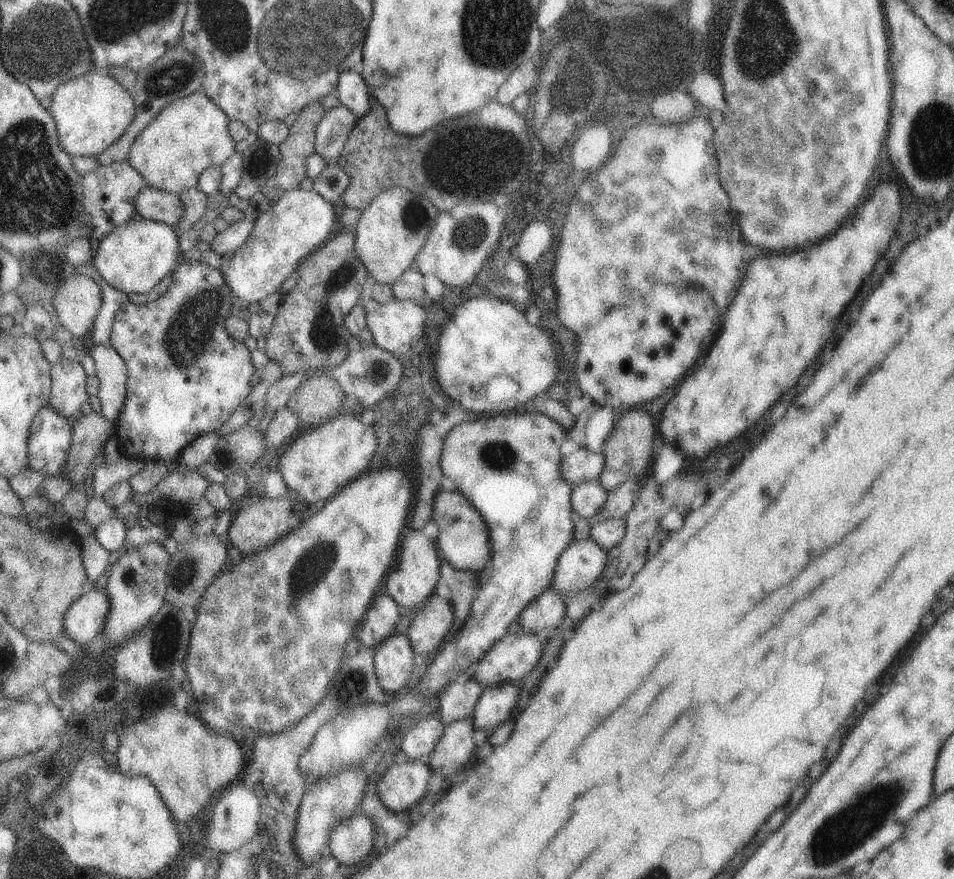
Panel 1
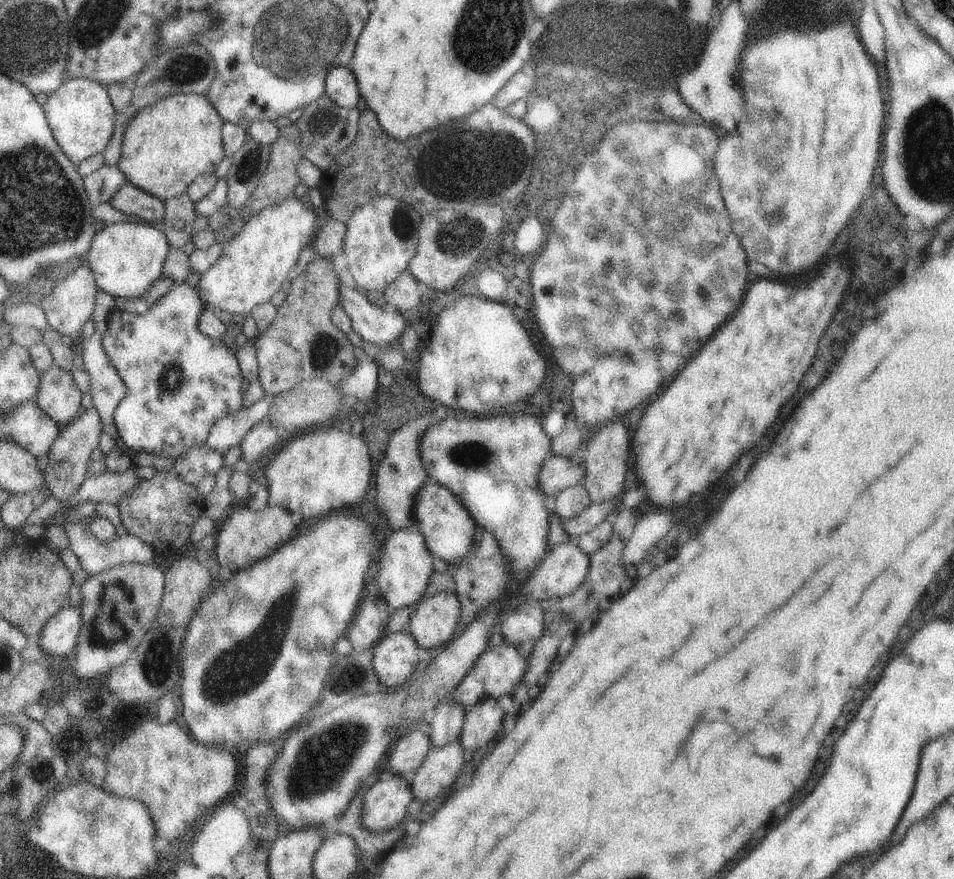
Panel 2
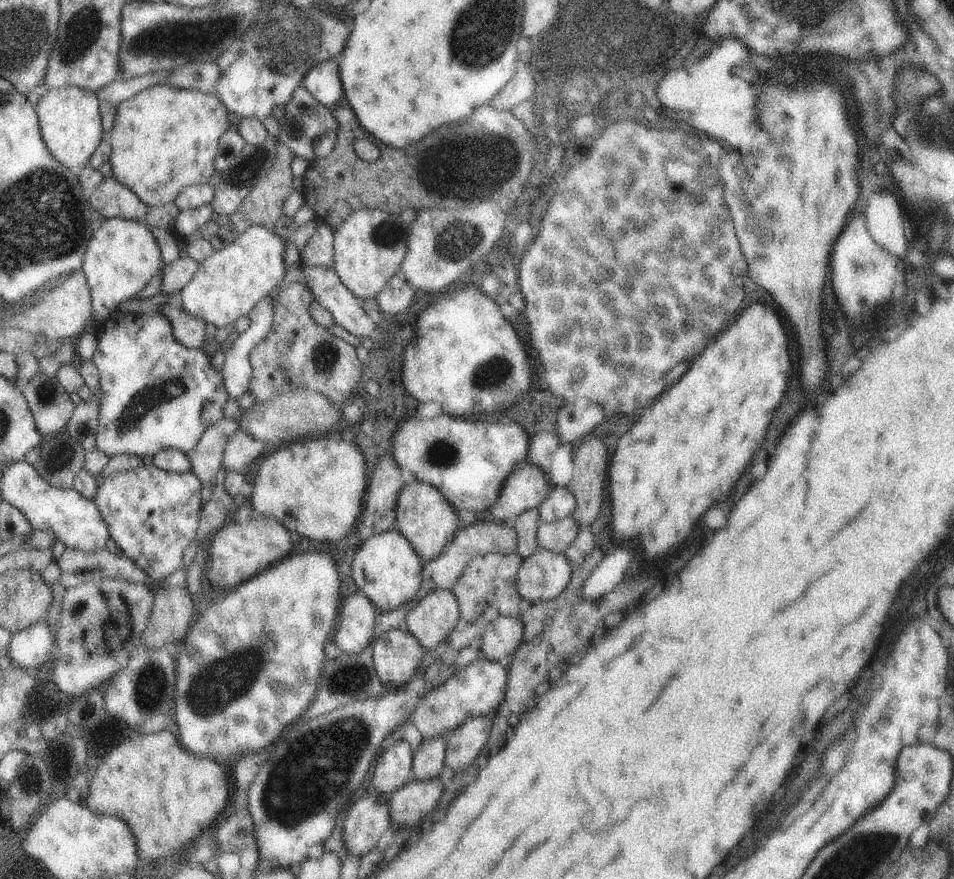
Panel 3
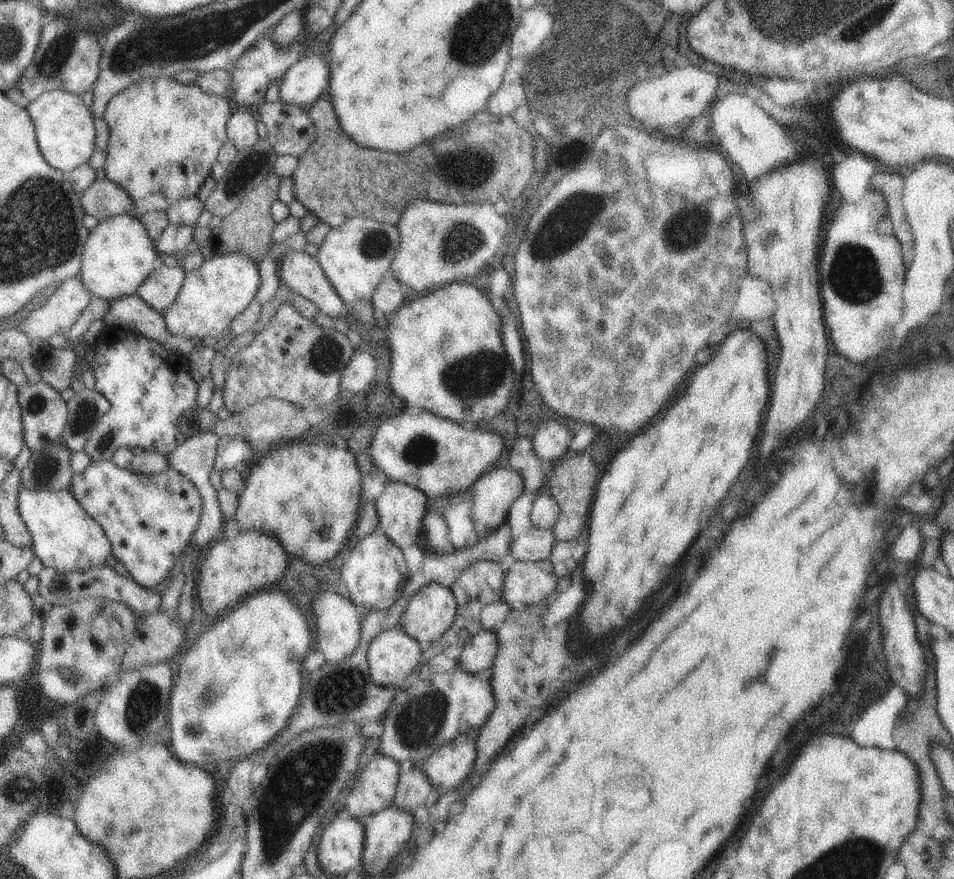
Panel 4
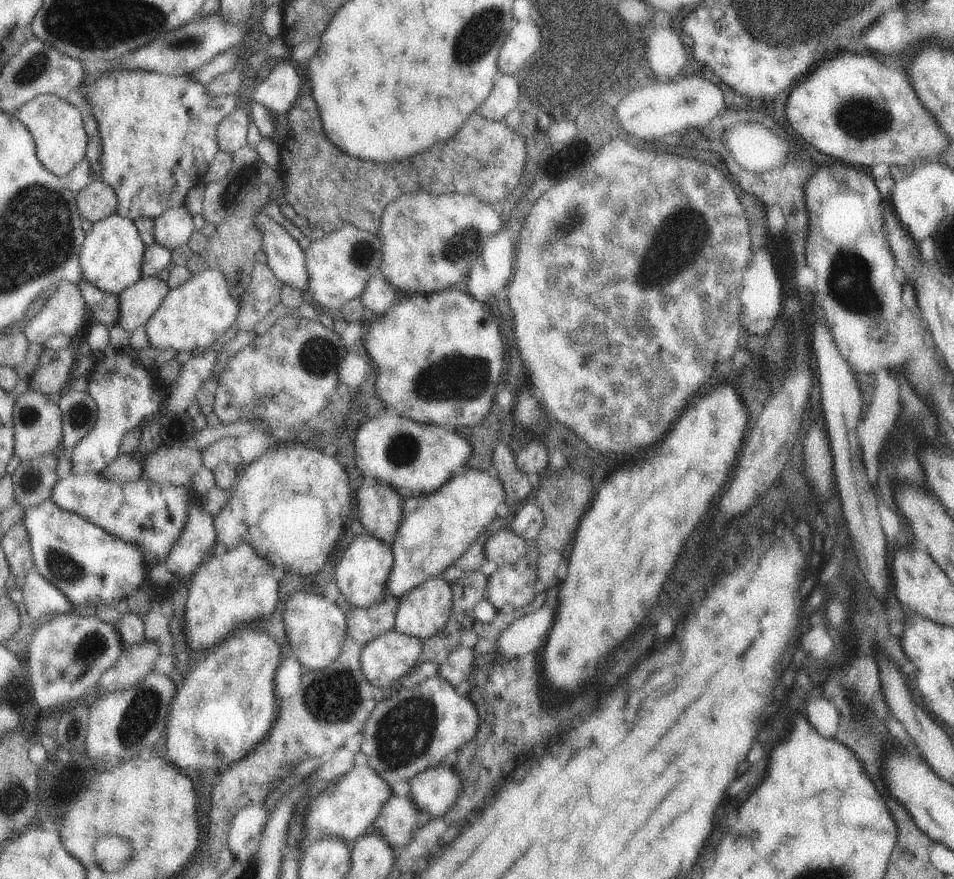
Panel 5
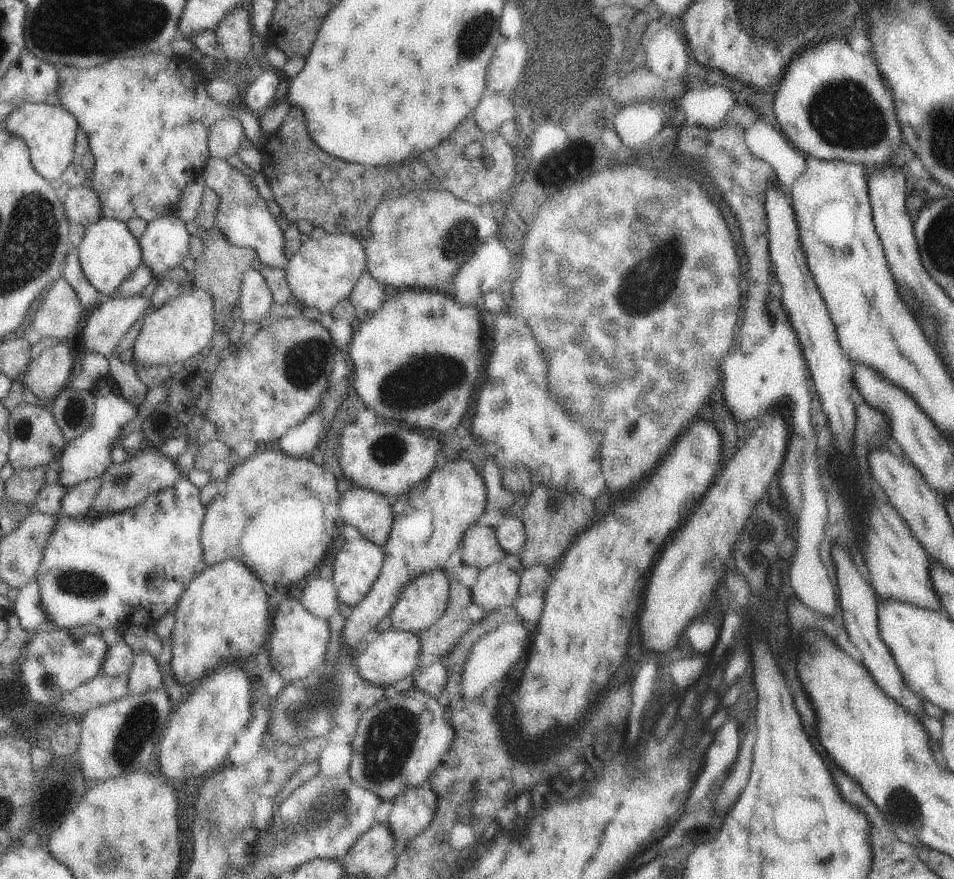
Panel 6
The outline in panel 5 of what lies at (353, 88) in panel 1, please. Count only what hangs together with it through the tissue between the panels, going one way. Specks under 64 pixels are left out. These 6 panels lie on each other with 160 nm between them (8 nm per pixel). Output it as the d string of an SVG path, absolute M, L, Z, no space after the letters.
M288 62L270 64L271 73L256 86L254 102L267 106L276 114L289 112L304 86L305 78Z

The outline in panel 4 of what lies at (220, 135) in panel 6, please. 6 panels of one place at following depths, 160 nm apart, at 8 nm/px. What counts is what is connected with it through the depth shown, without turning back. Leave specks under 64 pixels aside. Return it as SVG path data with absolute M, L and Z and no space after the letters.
M235 108L225 126L227 140L238 151L254 146L259 140L256 132L256 123L258 121L258 116L250 114L246 109Z

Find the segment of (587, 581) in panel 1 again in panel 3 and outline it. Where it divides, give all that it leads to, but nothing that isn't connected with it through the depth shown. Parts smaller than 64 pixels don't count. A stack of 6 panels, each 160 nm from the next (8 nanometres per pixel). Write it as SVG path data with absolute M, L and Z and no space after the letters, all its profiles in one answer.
M542 548L524 559L516 574L516 588L522 599L530 603L550 602L568 587L572 574L573 569L565 553Z

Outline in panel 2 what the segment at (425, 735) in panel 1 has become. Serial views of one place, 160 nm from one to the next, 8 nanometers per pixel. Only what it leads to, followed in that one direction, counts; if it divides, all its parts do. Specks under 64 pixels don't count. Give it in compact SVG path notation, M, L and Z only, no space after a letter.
M419 727L408 730L394 742L388 753L386 770L409 780L424 762L431 749L429 736Z

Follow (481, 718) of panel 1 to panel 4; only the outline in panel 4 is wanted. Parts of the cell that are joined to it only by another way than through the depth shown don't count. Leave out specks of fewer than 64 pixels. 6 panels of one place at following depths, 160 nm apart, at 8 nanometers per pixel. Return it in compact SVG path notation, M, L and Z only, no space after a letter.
M476 733L460 735L456 740L440 747L423 764L423 773L433 789L438 789L439 797L460 784L470 776L476 760Z

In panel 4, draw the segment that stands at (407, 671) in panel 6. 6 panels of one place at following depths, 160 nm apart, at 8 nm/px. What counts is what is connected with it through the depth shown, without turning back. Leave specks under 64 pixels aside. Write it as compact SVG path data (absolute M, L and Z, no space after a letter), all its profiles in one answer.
M399 626L381 632L367 650L374 684L388 689L402 689L409 682L422 651L422 644Z

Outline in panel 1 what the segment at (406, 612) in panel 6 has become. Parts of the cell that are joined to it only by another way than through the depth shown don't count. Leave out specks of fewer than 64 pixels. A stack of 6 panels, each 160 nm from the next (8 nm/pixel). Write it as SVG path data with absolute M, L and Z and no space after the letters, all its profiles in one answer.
M433 594L424 605L417 609L407 632L413 652L420 656L438 653L448 639L455 617L455 610L450 600Z

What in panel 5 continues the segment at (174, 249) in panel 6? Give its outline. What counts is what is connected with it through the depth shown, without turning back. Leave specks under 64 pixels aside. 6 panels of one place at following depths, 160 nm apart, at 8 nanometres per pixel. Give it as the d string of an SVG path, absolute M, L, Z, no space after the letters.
M182 205L175 209L168 209L155 220L153 239L154 243L172 251L186 246L194 231L193 216L190 216L186 207Z

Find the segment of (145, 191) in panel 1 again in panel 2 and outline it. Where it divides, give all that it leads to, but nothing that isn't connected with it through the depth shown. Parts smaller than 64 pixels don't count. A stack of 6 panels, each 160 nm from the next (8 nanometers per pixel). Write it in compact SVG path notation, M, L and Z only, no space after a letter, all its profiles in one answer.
M128 181L117 188L109 203L118 212L126 216L136 216L146 223L155 224L163 220L165 203Z

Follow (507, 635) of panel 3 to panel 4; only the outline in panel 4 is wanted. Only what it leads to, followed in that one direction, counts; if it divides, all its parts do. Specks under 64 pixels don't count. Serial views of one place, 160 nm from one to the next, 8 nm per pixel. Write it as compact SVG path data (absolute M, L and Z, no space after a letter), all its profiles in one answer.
M482 629L463 648L458 660L458 666L467 673L476 675L482 670L492 668L497 651L497 638L495 632Z

